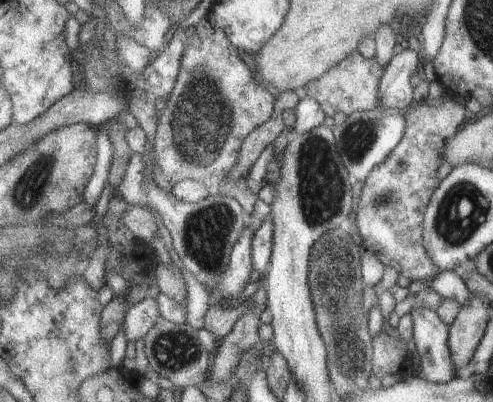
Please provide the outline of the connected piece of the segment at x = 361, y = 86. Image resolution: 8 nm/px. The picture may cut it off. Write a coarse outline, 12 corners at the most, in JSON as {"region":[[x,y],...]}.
{"region":[[355,50],[306,96],[326,116],[378,105],[383,68]]}

